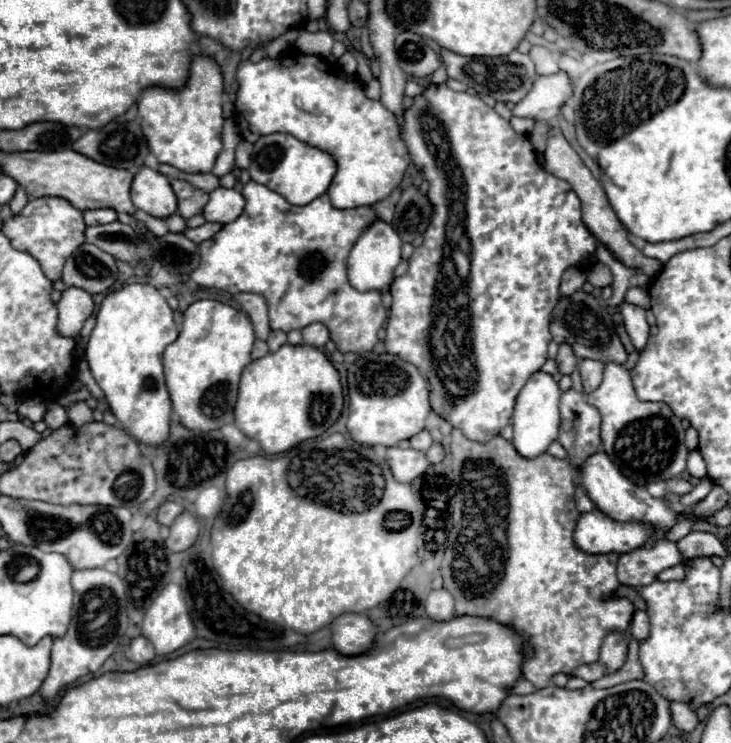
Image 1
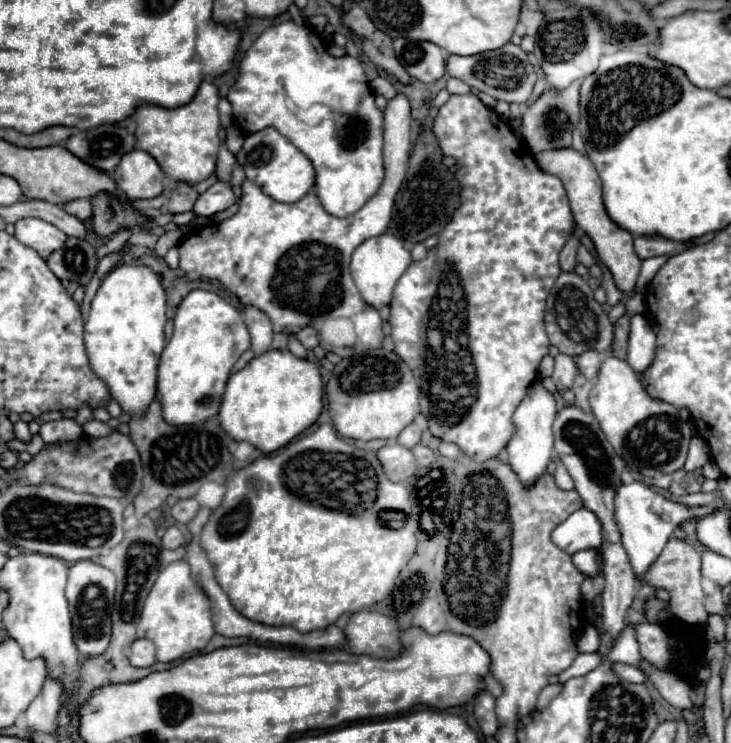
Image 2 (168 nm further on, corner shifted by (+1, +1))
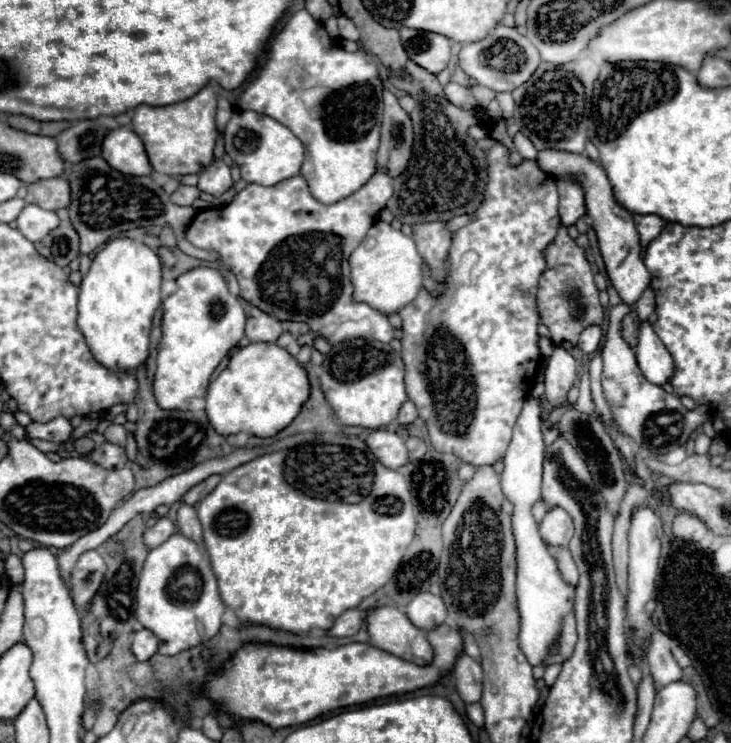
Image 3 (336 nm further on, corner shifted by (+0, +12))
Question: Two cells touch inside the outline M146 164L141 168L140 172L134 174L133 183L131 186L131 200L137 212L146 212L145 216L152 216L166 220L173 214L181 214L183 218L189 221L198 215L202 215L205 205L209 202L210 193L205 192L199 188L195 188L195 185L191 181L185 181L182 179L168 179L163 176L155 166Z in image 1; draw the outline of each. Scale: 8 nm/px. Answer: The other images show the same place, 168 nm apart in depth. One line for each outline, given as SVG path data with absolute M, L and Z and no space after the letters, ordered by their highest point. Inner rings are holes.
M146 164L140 172L134 174L131 186L131 200L137 212L146 212L152 216L166 220L178 213L177 198L174 196L170 179L163 176L155 166Z
M170 179L174 196L177 198L177 211L183 218L189 221L198 215L202 215L205 205L209 202L210 193L205 192L191 181L182 179Z

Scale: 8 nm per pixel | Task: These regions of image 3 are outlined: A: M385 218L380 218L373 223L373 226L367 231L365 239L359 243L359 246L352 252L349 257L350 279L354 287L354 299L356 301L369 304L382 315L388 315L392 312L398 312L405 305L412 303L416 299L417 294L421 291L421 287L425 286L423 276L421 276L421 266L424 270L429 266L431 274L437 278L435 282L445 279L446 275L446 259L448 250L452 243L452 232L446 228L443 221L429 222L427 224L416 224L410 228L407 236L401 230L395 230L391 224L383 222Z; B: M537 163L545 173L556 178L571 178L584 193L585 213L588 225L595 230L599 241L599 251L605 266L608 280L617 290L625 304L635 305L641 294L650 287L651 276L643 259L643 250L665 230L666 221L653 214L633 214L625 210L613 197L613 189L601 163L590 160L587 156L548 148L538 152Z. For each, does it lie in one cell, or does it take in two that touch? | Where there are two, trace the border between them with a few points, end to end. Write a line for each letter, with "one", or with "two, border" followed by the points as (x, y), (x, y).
A: two, border (411, 233), (416, 250), (425, 265)
B: two, border (634, 215), (632, 219), (642, 250)

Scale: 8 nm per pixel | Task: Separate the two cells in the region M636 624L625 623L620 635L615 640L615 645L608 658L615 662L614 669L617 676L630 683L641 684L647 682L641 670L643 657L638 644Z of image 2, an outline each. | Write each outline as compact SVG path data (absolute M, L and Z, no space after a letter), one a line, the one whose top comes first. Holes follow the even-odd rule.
M625 623L620 635L615 640L615 645L610 651L608 658L615 663L624 663L641 670L643 657L638 644L636 624Z
M615 663L614 669L617 676L620 676L622 679L624 679L624 681L635 684L647 682L645 674L643 674L642 670L636 669L636 667L631 667L631 665Z

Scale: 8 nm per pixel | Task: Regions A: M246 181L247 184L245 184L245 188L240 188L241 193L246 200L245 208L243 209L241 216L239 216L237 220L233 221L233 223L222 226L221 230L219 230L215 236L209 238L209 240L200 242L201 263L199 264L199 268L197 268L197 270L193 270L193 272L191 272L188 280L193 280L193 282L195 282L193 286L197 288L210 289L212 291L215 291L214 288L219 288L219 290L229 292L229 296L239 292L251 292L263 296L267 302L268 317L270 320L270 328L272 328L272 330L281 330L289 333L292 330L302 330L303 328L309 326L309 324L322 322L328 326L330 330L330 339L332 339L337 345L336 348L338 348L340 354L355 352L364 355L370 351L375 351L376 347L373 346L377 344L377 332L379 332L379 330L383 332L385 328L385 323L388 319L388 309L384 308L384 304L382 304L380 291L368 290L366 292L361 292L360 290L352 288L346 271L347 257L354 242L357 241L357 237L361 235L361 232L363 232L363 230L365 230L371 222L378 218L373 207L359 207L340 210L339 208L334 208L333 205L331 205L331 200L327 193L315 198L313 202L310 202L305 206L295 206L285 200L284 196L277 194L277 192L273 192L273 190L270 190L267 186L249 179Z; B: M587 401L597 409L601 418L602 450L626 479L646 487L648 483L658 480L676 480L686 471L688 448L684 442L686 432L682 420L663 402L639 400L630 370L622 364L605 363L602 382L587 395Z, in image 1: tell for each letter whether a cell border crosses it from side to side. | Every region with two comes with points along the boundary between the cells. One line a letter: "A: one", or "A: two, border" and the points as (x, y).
A: one
B: one

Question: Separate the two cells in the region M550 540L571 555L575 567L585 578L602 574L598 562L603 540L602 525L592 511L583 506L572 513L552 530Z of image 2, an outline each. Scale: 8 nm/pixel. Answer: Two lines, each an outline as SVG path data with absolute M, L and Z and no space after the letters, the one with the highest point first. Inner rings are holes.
M583 506L552 530L550 540L571 556L590 548L597 549L600 553L603 540L602 525L596 515Z
M590 548L573 553L571 557L575 567L585 578L596 578L602 574L601 565L598 562L599 555L597 549Z

